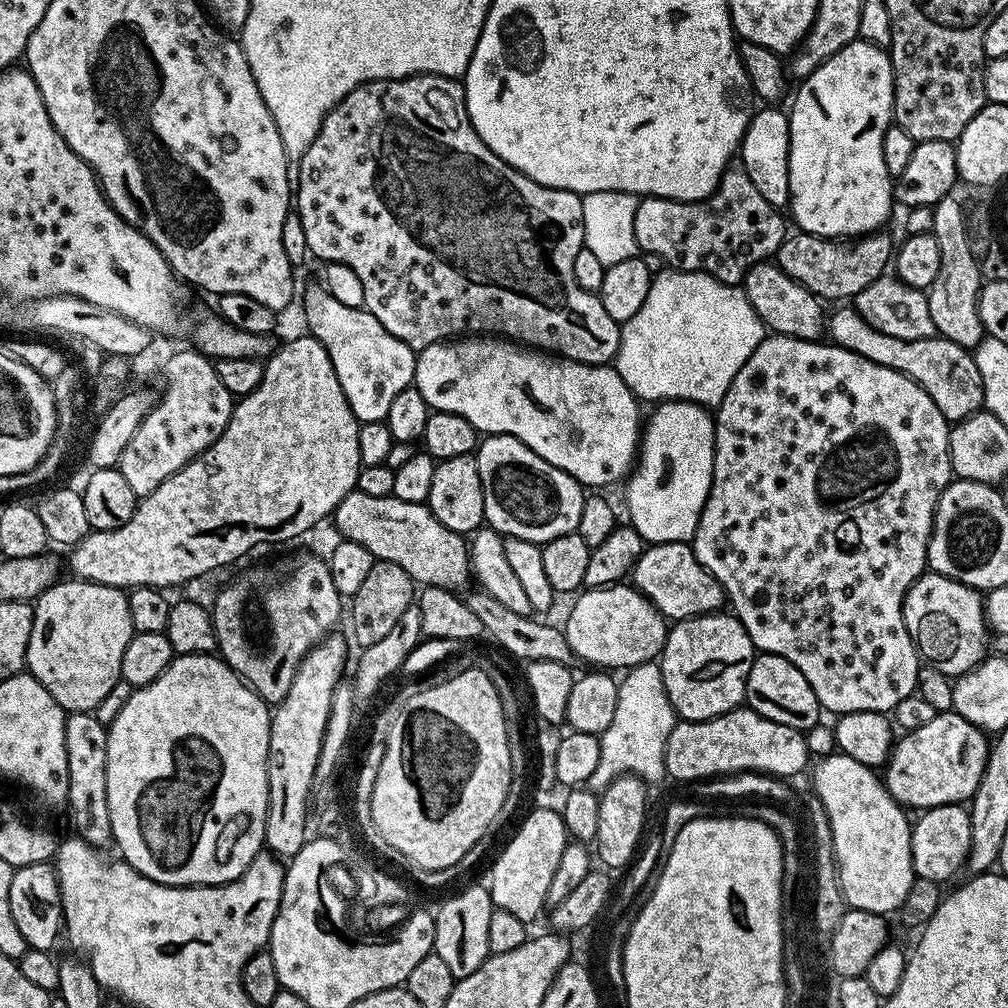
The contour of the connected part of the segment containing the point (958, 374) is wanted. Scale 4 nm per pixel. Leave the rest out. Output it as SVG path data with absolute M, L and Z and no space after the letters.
M855 307L837 308L840 309L833 316L831 313L826 320L826 332L831 343L840 348L849 348L854 354L870 362L878 362L878 366L886 366L890 370L906 374L915 384L922 386L922 390L926 390L930 398L934 398L934 406L942 410L942 414L949 422L965 420L970 414L984 408L982 374L978 374L975 355L969 349L958 346L953 340L947 340L945 336L939 334L929 340L890 338L869 326L856 313Z

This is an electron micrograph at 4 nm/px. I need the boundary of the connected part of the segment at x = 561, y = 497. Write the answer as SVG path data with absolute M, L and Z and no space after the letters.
M485 435L474 453L478 474L484 491L484 518L501 536L522 538L538 545L548 544L554 538L576 531L578 518L582 518L585 489L570 474L550 466L534 450L513 436Z

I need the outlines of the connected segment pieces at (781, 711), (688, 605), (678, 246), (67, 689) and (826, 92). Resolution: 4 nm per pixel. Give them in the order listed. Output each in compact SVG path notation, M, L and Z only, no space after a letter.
M757 655L746 678L744 698L747 707L762 714L762 718L770 718L770 722L782 722L782 726L809 730L822 720L822 709L814 690L810 690L810 682L806 682L798 666L786 662L781 656Z
M670 542L645 547L632 567L631 583L669 621L689 620L725 607L724 587L696 560L691 543Z
M730 166L722 174L722 178L718 182L715 192L711 196L707 196L704 200L667 200L661 196L650 196L641 199L636 206L634 214L634 234L636 235L636 247L641 253L647 254L649 257L657 256L660 260L665 260L667 267L672 270L681 272L705 272L707 276L713 276L715 280L719 280L722 284L739 285L743 281L744 276L756 264L763 264L771 261L776 255L776 251L782 246L786 235L784 229L784 220L781 209L770 206L770 202L766 202L766 198L762 198L762 194L758 194L758 186L754 186L754 182L750 182L750 174L746 174L746 170L742 166Z
M64 578L34 601L26 668L61 708L69 713L92 712L121 680L122 654L133 635L125 589Z
M862 39L851 40L838 54L826 58L822 66L814 69L809 76L799 81L800 89L792 100L792 108L788 112L788 125L790 126L790 158L788 159L788 208L796 219L801 233L809 236L827 236L829 238L859 238L871 234L885 227L888 215L894 209L894 180L886 170L886 158L882 158L882 138L886 130L893 123L894 78L892 77L892 58L885 49L877 44L871 44Z

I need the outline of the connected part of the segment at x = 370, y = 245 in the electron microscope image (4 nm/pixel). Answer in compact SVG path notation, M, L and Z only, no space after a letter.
M421 74L408 76L405 80L372 80L369 84L363 84L350 90L350 94L346 94L346 98L342 98L342 102L338 102L328 111L314 142L310 142L310 150L306 150L300 160L300 174L294 180L294 212L295 215L296 212L300 215L300 228L304 231L304 240L308 243L309 250L320 260L333 260L336 264L345 264L356 275L356 280L360 283L360 292L364 295L363 307L367 308L370 314L374 314L374 318L378 318L378 322L382 322L382 326L386 326L386 330L390 330L390 334L394 334L394 338L406 342L406 346L410 346L413 350L419 350L431 344L448 342L453 338L463 337L465 334L491 334L493 337L510 339L513 343L529 346L539 351L547 351L563 359L577 361L579 364L604 366L616 359L616 351L620 345L621 325L610 314L606 313L606 308L602 306L599 295L582 290L574 279L574 258L578 258L578 250L584 247L585 238L584 202L581 193L542 186L526 174L522 174L514 166L502 162L502 158L498 158L498 154L494 154L494 150L490 150L490 146L486 146L486 142L482 142L482 138L478 138L478 134L468 117L464 101L464 85L459 79L451 76Z

